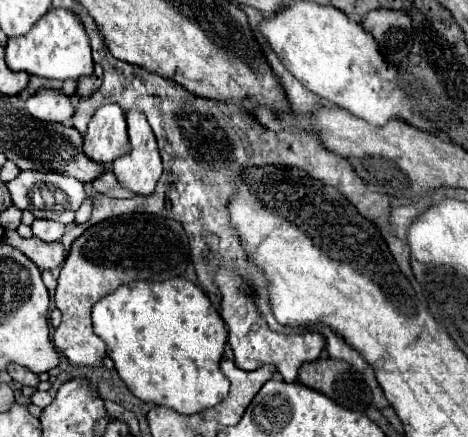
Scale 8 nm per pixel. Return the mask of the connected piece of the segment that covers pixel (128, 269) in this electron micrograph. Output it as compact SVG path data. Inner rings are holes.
M128 214L128 216L116 216L102 220L100 224L88 228L80 238L74 240L70 254L60 270L58 278L58 288L56 288L56 306L62 312L62 324L56 328L54 334L54 346L62 356L72 366L102 366L102 360L106 356L106 344L94 334L92 322L90 322L90 310L92 306L102 300L102 296L108 296L108 292L114 292L118 286L126 282L160 282L168 278L176 278L184 274L186 266L190 260L188 252L188 238L180 222L164 218L164 216L154 216L154 214Z

